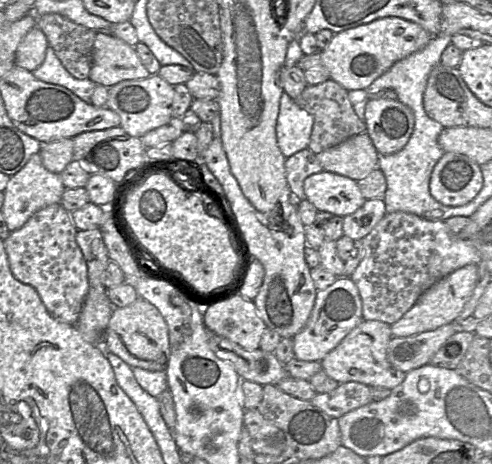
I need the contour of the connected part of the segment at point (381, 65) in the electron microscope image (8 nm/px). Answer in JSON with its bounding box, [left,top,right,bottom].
[319,16,432,91]

